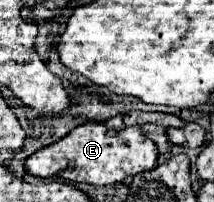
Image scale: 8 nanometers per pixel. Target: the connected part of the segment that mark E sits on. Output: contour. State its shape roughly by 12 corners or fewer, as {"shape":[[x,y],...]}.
{"shape":[[83,123],[25,171],[91,185],[157,167],[141,129]]}

